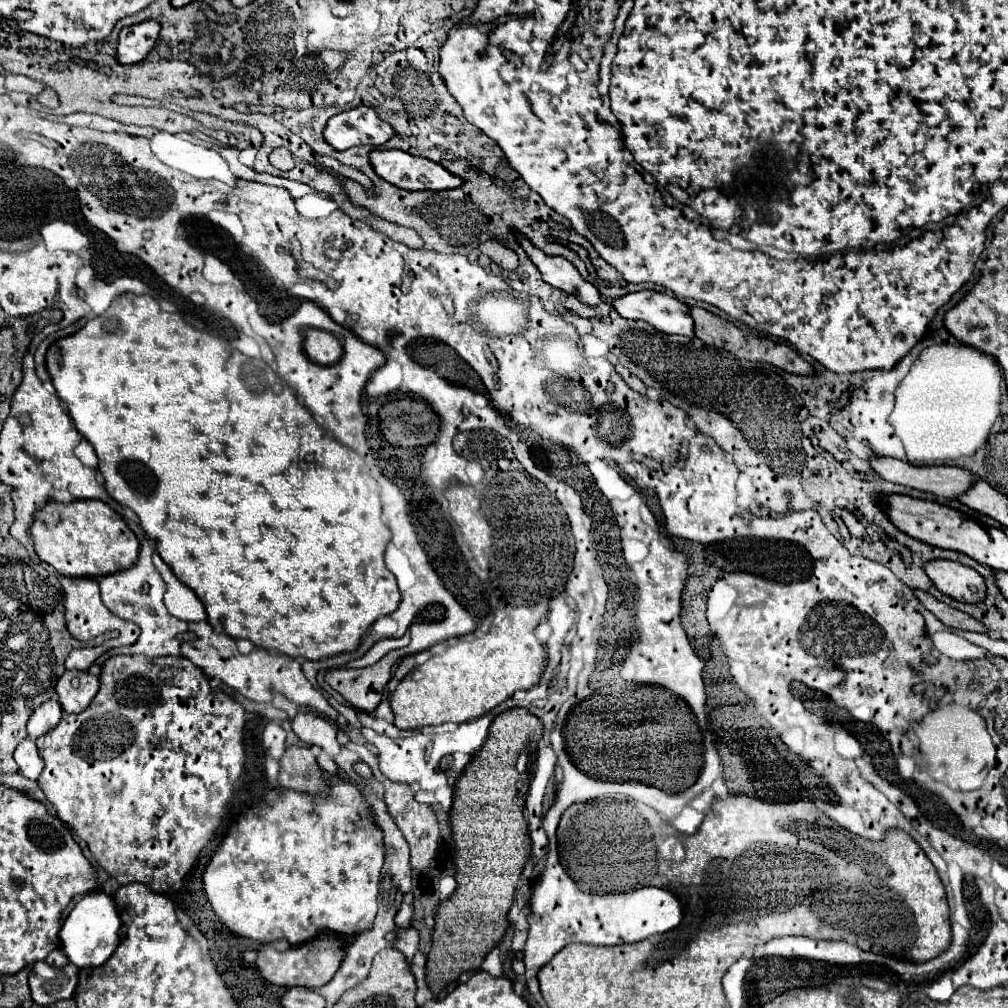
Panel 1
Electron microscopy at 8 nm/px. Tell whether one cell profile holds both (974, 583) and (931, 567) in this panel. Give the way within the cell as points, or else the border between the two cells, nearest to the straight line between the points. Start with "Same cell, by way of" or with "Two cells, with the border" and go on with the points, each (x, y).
Same cell, by way of (963, 578)

